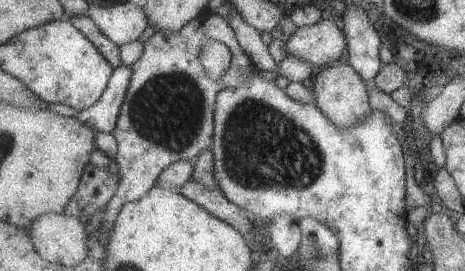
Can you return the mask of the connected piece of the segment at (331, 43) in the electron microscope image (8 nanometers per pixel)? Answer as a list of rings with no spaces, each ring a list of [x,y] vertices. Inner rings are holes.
[[[328,20],[298,28],[287,41],[289,55],[307,61],[316,70],[344,60],[347,47],[347,35]]]

